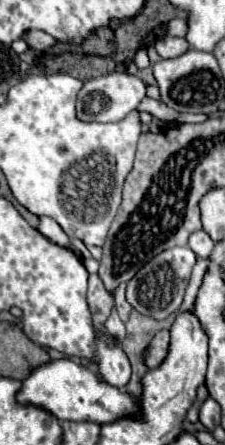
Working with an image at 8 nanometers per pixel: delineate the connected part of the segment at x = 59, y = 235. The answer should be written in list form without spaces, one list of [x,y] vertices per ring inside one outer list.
[[[39,217],[39,231],[53,243],[61,245],[61,247],[71,247],[69,237],[63,233],[63,229],[57,225],[55,219],[51,217]]]

